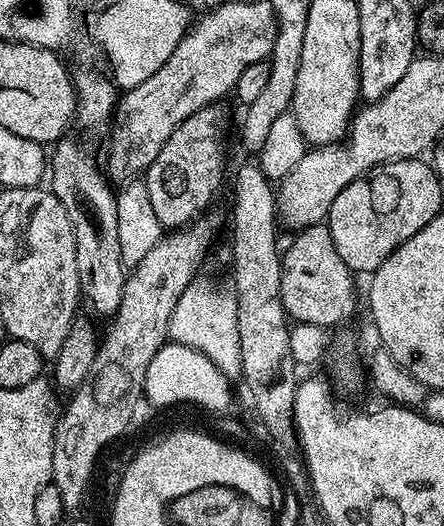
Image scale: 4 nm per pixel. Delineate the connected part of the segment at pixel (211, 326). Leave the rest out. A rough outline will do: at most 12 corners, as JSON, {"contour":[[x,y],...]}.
{"contour":[[193,283],[170,315],[169,338],[243,374],[231,288]]}

